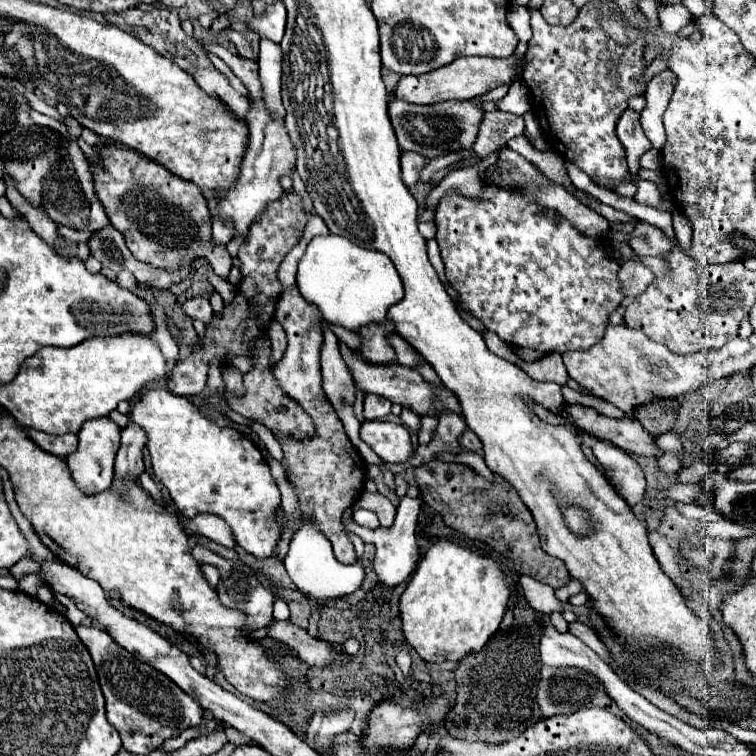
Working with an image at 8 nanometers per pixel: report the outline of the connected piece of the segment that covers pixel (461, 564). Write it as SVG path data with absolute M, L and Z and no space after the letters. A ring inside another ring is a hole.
M439 539L429 547L425 557L417 563L413 577L401 595L399 617L407 643L421 655L425 661L461 661L467 653L477 653L489 641L489 637L499 629L503 613L509 601L509 587L499 565L479 553L459 547L447 539Z

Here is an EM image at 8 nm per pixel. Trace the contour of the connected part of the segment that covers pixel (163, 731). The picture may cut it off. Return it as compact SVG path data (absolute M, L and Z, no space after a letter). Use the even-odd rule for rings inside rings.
M77 627L77 635L89 649L101 689L107 701L107 721L119 731L123 747L133 755L147 755L165 739L177 737L189 727L197 727L203 719L203 707L183 693L169 677L161 675L151 665L135 659L121 645L117 645L107 631L97 627Z

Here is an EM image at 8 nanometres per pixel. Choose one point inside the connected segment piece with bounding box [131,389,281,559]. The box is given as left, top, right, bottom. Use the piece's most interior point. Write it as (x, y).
(207, 469)

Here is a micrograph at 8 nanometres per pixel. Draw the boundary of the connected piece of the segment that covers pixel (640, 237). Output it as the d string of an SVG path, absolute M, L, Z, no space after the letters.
M637 223L631 233L631 247L637 255L665 255L677 247L677 239L669 239L659 227L649 223Z

